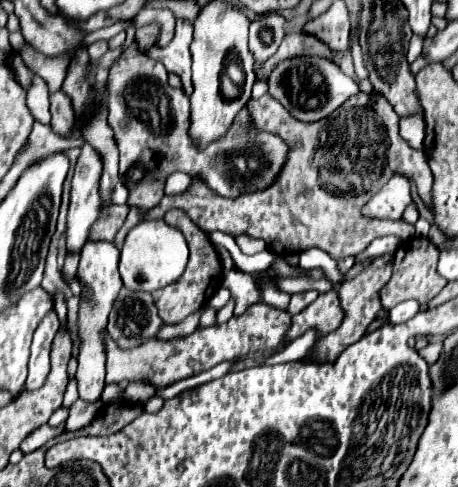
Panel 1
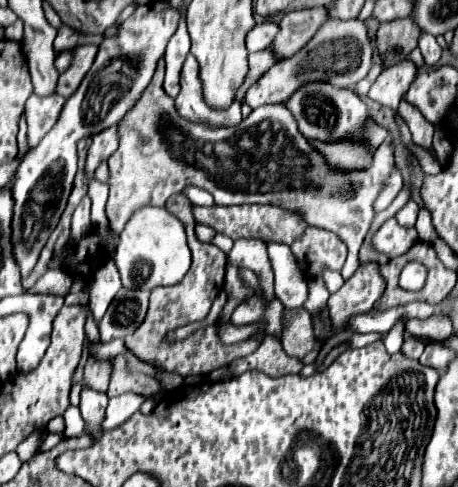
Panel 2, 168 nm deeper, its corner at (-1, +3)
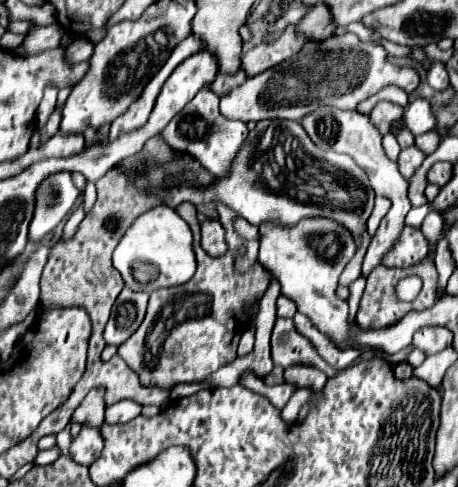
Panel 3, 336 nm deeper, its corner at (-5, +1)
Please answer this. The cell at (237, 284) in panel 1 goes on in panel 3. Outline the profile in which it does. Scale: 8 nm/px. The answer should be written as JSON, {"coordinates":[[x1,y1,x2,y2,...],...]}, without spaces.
{"coordinates":[[277,318,270,345,273,364,281,368,287,368,291,364,313,364,321,368,327,376,337,374,321,360,317,350,313,350,313,344,307,338,301,338,301,334,297,334,297,328,293,326,291,318]]}

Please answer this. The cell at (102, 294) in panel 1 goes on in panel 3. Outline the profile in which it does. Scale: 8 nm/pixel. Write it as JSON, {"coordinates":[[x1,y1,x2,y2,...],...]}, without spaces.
{"coordinates":[[81,426,79,434,71,442,73,460,83,466,89,466,95,458,99,458,101,450,103,450,101,426]]}

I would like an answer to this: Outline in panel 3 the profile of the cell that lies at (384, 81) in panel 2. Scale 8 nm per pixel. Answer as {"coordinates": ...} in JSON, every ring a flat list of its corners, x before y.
{"coordinates":[[391,124,391,132,395,134,395,138,399,140,399,144,403,146,403,148,407,148,407,146,411,146,411,144,415,144,415,136,413,136,413,132,409,130,409,128,401,128,399,124]]}

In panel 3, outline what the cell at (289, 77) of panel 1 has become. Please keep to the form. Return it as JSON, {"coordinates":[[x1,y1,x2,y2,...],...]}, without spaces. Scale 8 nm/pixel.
{"coordinates":[[319,106,317,110,313,110,313,114,307,114,301,120,301,124,303,124,305,132,309,134,309,138,319,148,351,156,357,162,357,166,361,166,367,172,371,188,375,190,375,194,387,196,393,202,391,210,381,220,377,232,371,238,371,244,367,248,367,254,363,260,363,274,369,274,377,264,381,264,383,254,395,244,395,240,399,238,399,232,403,230,401,226,405,226,405,214,411,208,409,198,407,198,407,180,399,174,397,162,393,162,385,156,383,146,381,146,383,134,377,132,377,126,373,126,373,122,369,122,369,114,359,114,357,110,337,110,335,106]]}

